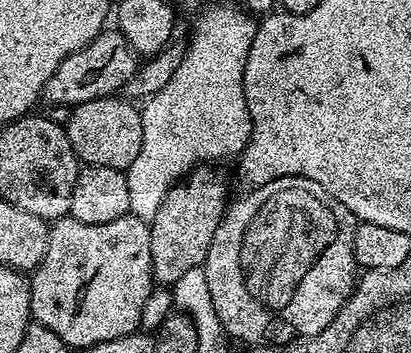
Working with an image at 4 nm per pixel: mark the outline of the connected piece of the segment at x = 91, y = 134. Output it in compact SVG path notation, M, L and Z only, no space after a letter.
M108 97L85 101L81 105L71 108L71 116L65 126L69 137L69 145L73 145L73 153L79 158L80 164L126 172L127 167L133 165L133 161L137 161L137 153L141 153L143 117L140 108L126 98Z

